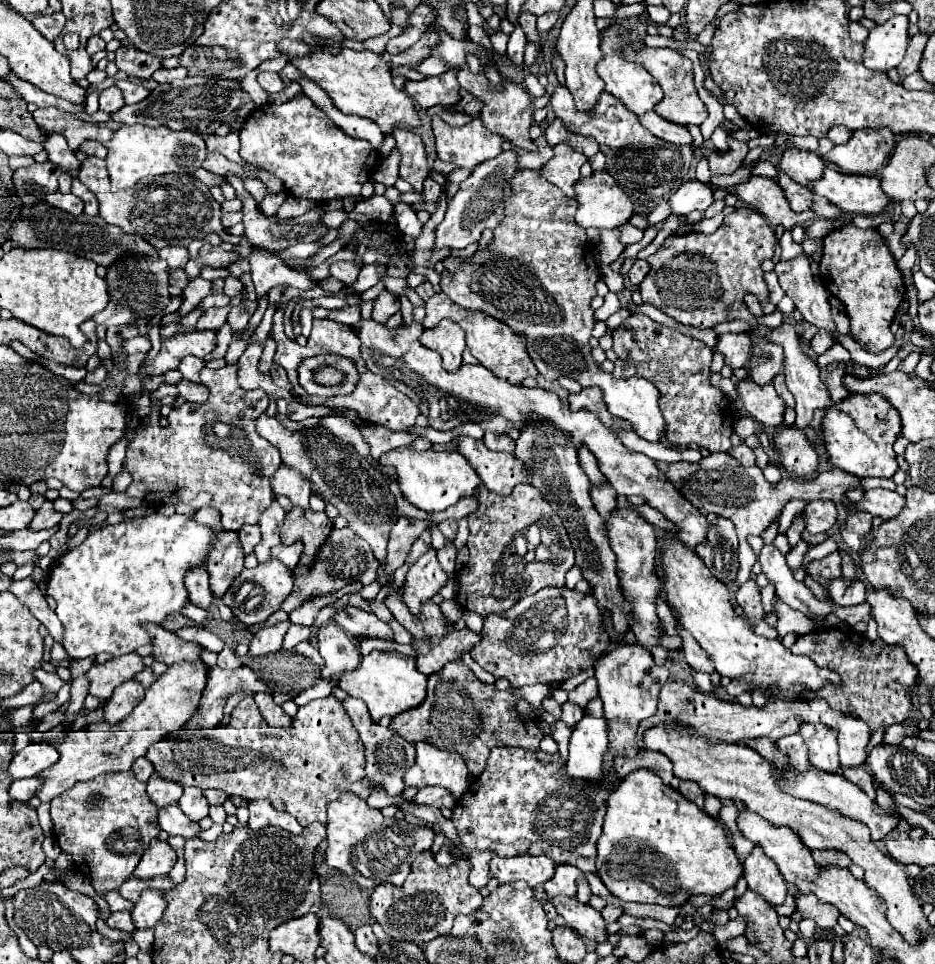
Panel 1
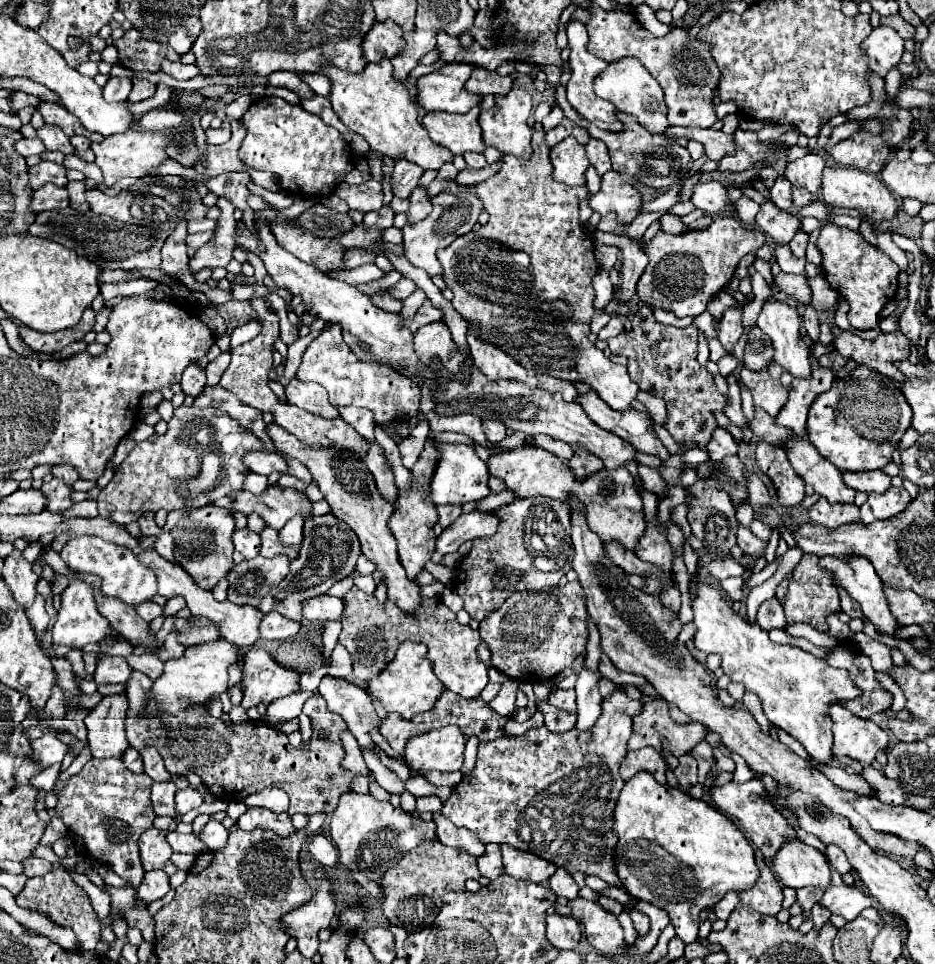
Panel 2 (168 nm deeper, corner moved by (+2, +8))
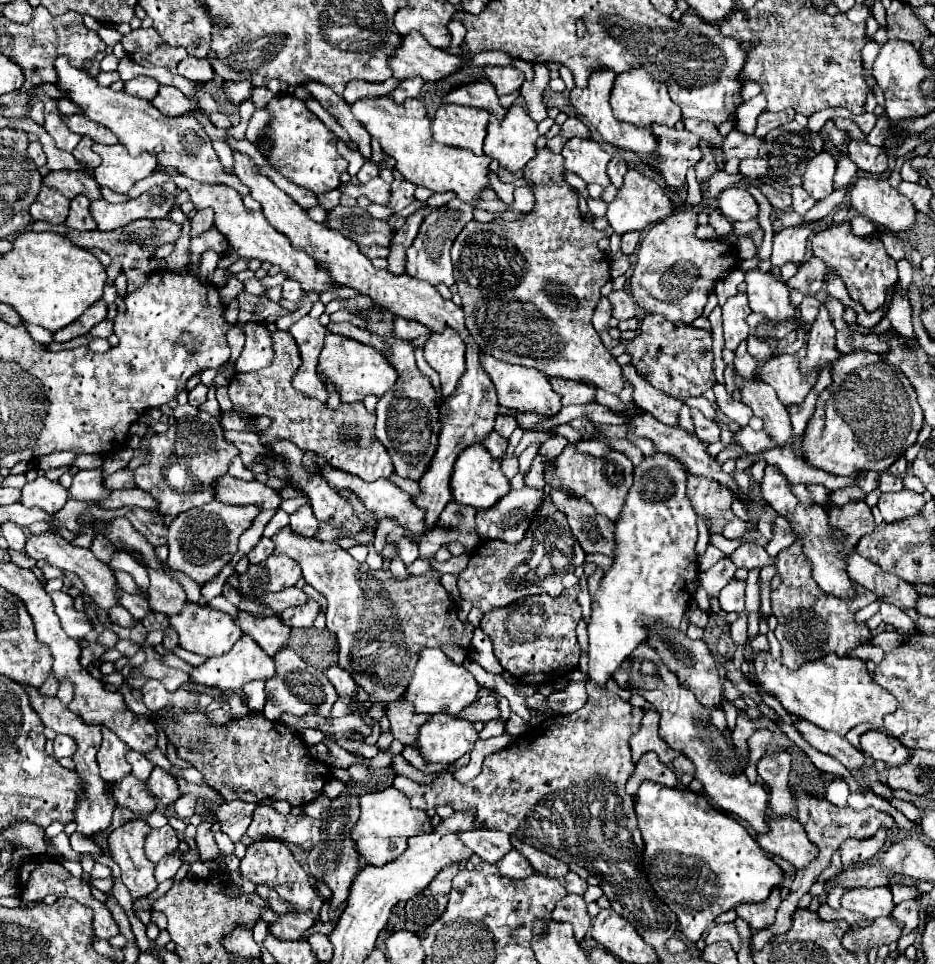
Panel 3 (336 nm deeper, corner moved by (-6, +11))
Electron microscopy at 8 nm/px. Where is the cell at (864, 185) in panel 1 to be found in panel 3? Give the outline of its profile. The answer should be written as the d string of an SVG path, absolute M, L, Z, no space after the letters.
M861 176L847 192L859 214L891 232L909 230L915 222L915 206L879 176Z

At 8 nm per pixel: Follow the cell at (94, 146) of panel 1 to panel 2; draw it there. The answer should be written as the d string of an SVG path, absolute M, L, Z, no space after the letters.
M73 135L71 145L75 147L77 157L81 157L83 161L93 161L93 151L91 151L91 141L89 139L85 139L81 135Z

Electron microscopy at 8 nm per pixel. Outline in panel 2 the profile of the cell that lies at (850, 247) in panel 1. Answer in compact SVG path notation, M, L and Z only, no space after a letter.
M825 225L819 231L819 239L815 241L817 249L823 255L823 271L825 279L831 283L831 287L847 299L849 303L849 323L855 329L867 331L877 327L879 311L887 301L891 301L899 289L897 285L897 275L899 267L877 247L871 247L859 233L847 229L847 227L837 227L837 225Z

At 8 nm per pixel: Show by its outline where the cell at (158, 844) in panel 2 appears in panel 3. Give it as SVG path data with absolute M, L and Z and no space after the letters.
M167 824L163 828L155 828L147 834L145 852L151 862L159 862L165 854L173 854L173 850L179 848L177 832Z

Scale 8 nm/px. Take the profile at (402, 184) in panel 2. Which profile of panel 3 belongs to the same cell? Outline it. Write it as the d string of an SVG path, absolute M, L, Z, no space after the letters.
M393 180L391 182L391 200L389 200L389 208L393 208L395 212L403 210L405 206L409 206L415 196L415 186L411 182L405 182L405 180Z

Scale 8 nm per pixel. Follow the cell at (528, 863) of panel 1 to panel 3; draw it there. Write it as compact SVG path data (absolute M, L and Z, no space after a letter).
M513 838L513 846L515 846L515 850L519 850L529 860L529 864L533 866L533 870L537 874L545 874L549 878L563 878L569 872L569 866L565 862L555 860L553 856L549 856L545 852L539 852L529 844L523 844L523 842Z

